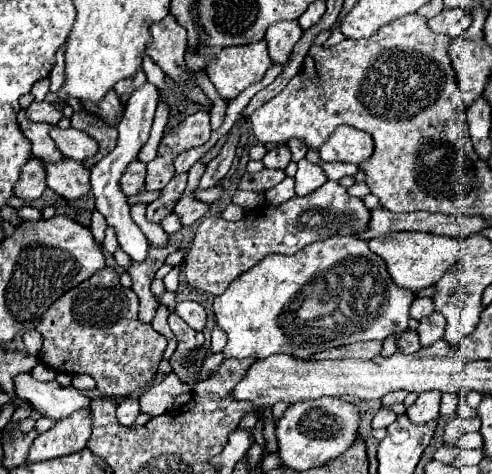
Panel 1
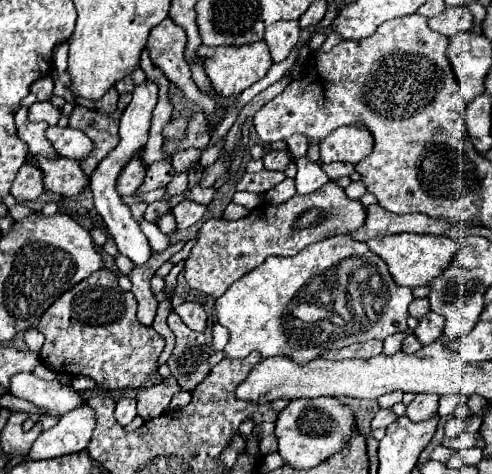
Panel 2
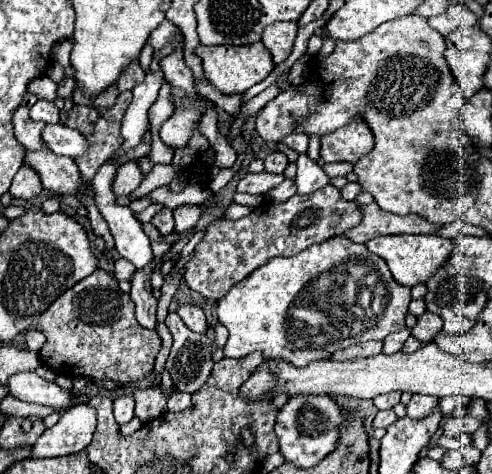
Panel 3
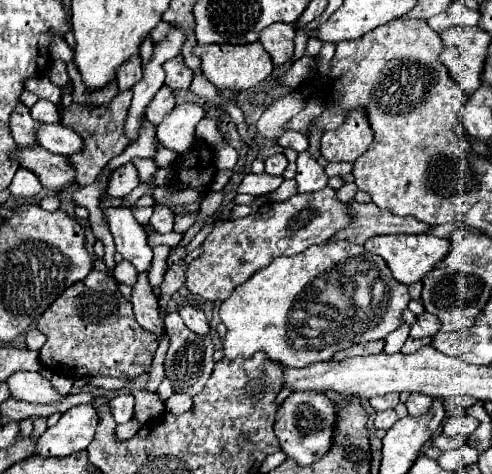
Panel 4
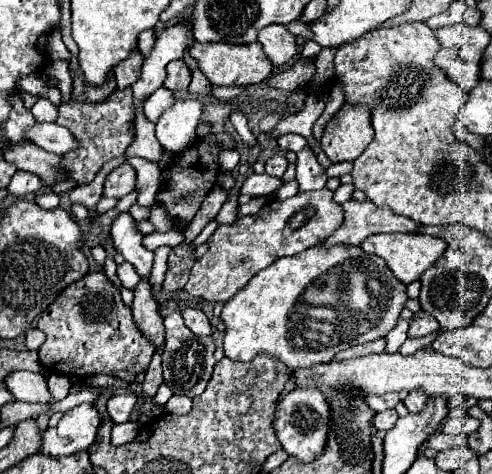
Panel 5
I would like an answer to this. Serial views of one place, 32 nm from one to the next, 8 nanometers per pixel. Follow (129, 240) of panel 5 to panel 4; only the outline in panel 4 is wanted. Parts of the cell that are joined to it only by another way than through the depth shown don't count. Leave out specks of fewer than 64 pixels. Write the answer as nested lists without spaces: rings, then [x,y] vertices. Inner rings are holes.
[[[108,208],[104,210],[108,218],[110,232],[116,242],[116,252],[124,256],[124,260],[132,262],[136,270],[148,272],[152,266],[152,248],[146,242],[146,234],[140,224],[134,220],[128,208]]]

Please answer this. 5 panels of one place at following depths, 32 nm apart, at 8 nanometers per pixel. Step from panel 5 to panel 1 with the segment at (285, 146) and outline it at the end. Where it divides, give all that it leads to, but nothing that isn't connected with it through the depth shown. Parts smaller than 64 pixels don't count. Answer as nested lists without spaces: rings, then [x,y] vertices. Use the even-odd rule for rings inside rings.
[[[288,140],[288,148],[292,152],[292,160],[294,162],[298,162],[300,158],[304,158],[306,156],[306,150],[308,150],[308,146],[302,140]]]

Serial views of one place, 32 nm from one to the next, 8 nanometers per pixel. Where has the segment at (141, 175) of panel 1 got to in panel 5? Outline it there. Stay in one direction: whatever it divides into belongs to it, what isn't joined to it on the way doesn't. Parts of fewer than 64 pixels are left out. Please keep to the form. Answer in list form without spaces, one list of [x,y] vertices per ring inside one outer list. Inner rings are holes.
[[[124,162],[106,176],[104,196],[106,198],[122,198],[128,192],[132,192],[134,186],[136,186],[136,172],[128,162]]]

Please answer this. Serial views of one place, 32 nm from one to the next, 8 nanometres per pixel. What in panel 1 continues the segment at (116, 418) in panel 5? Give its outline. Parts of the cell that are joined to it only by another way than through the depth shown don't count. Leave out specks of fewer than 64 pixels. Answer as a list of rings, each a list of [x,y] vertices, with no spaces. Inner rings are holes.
[[[124,398],[116,408],[116,418],[124,426],[132,426],[132,422],[136,420],[138,414],[140,414],[140,408],[138,408],[136,398]]]

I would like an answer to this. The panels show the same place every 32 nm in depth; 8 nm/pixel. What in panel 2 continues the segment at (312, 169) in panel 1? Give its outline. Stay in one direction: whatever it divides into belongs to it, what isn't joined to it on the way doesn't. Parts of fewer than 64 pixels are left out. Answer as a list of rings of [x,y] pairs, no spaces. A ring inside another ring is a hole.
[[[306,156],[298,158],[296,166],[298,166],[298,174],[294,180],[296,180],[298,194],[312,194],[318,188],[322,188],[326,182],[330,182],[326,172],[320,168],[320,164],[310,162]]]

